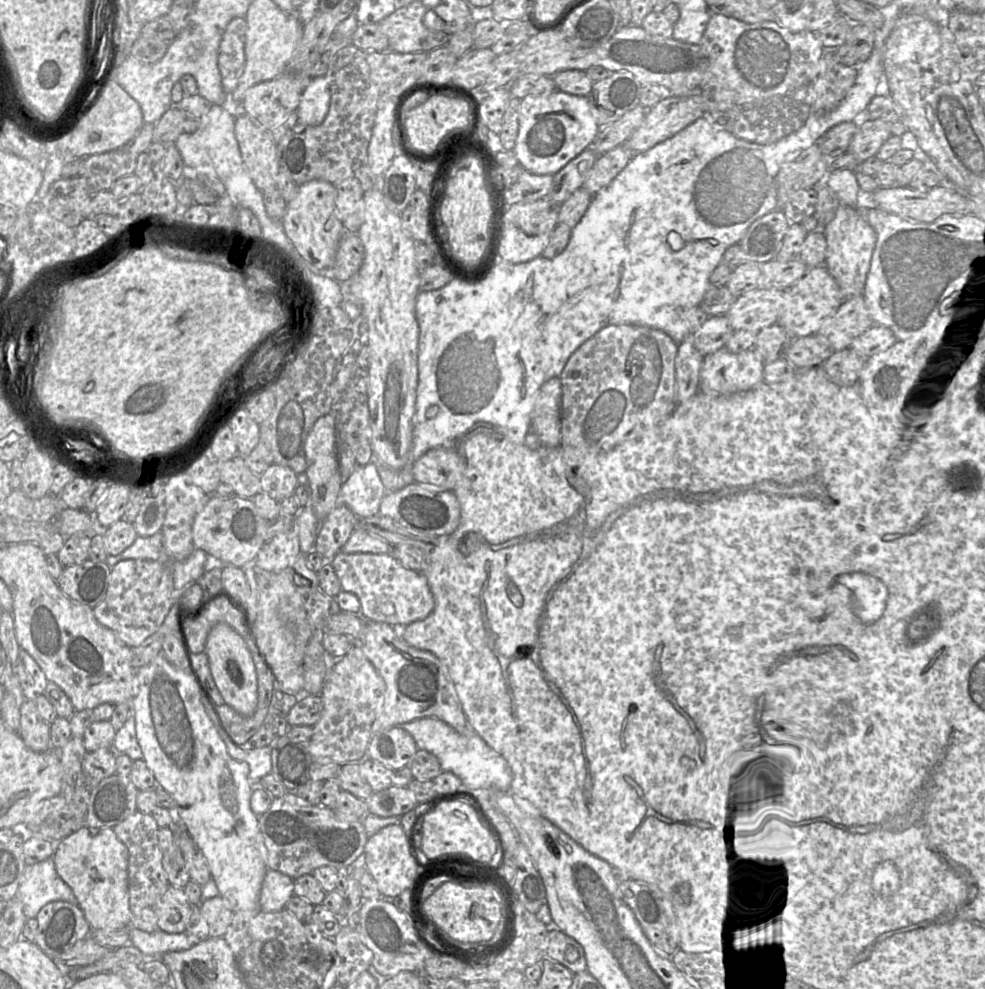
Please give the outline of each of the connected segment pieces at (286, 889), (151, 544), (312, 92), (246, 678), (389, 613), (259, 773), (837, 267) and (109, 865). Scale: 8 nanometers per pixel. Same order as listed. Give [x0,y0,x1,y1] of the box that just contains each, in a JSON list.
[[259,870,294,912],[105,532,163,568],[297,76,330,126],[205,623,257,716],[329,552,435,627],[199,687,272,786],[823,204,876,298],[52,827,133,930]]

